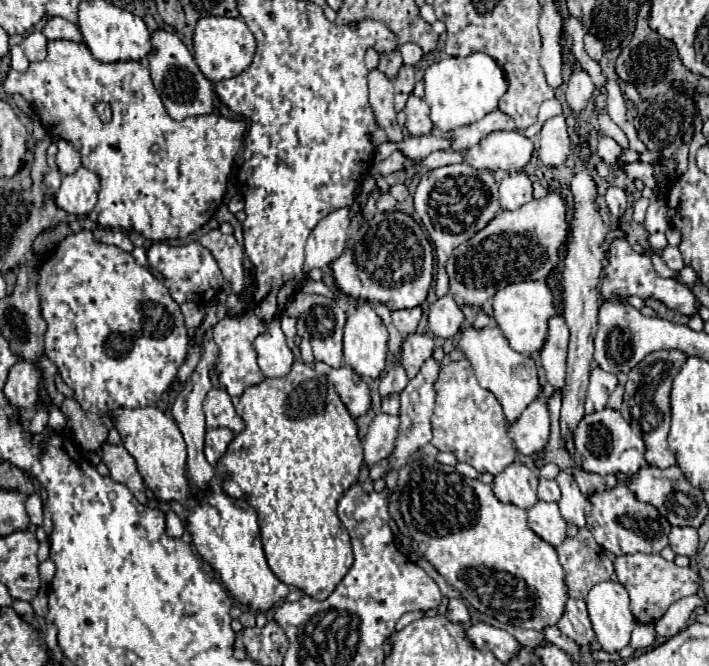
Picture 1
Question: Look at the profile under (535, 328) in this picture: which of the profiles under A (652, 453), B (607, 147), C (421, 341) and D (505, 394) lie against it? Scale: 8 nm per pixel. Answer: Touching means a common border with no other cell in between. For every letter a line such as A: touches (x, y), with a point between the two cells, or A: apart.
A: apart
B: apart
C: apart
D: touches (508, 341)

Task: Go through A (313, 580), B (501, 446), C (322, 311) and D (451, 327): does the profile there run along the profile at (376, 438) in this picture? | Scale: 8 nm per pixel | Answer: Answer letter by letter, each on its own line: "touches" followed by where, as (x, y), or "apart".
A: touches (362, 452)
B: apart
C: apart
D: apart

